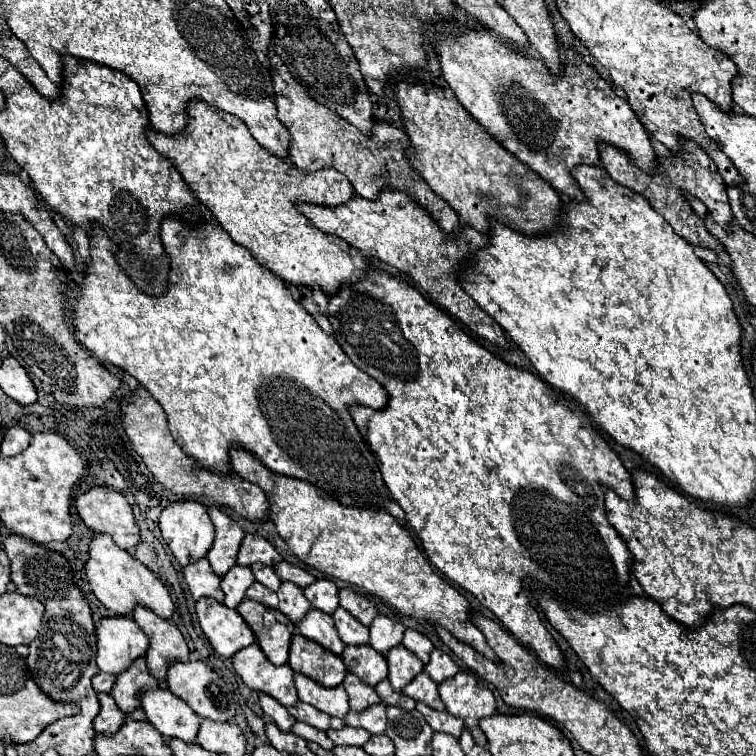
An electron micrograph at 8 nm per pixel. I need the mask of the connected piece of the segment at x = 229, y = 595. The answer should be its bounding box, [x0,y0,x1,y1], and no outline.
[222,565,254,607]

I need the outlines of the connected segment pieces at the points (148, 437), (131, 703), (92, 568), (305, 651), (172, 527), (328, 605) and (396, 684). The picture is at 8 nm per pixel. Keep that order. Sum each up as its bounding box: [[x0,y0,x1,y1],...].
[[124,389,270,523],[110,657,158,713],[86,533,174,619],[288,635,346,687],[160,501,214,567],[304,579,338,615],[386,647,424,691]]

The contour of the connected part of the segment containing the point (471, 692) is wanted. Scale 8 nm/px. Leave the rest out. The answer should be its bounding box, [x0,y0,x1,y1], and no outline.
[438,673,496,747]

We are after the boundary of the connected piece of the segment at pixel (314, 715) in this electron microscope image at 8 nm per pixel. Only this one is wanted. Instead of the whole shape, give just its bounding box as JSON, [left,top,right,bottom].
[288,703,330,731]

